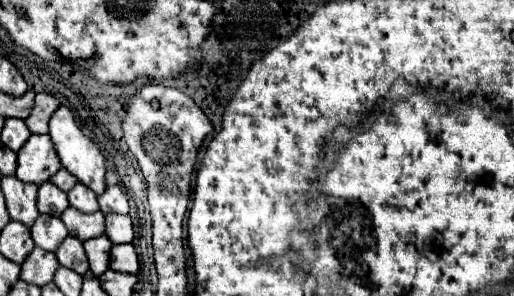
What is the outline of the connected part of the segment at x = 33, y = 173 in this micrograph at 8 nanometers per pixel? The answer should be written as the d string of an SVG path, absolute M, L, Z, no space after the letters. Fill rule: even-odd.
M30 136L28 142L18 150L18 170L16 178L30 184L42 184L60 170L60 160L56 160L56 150L48 136Z

